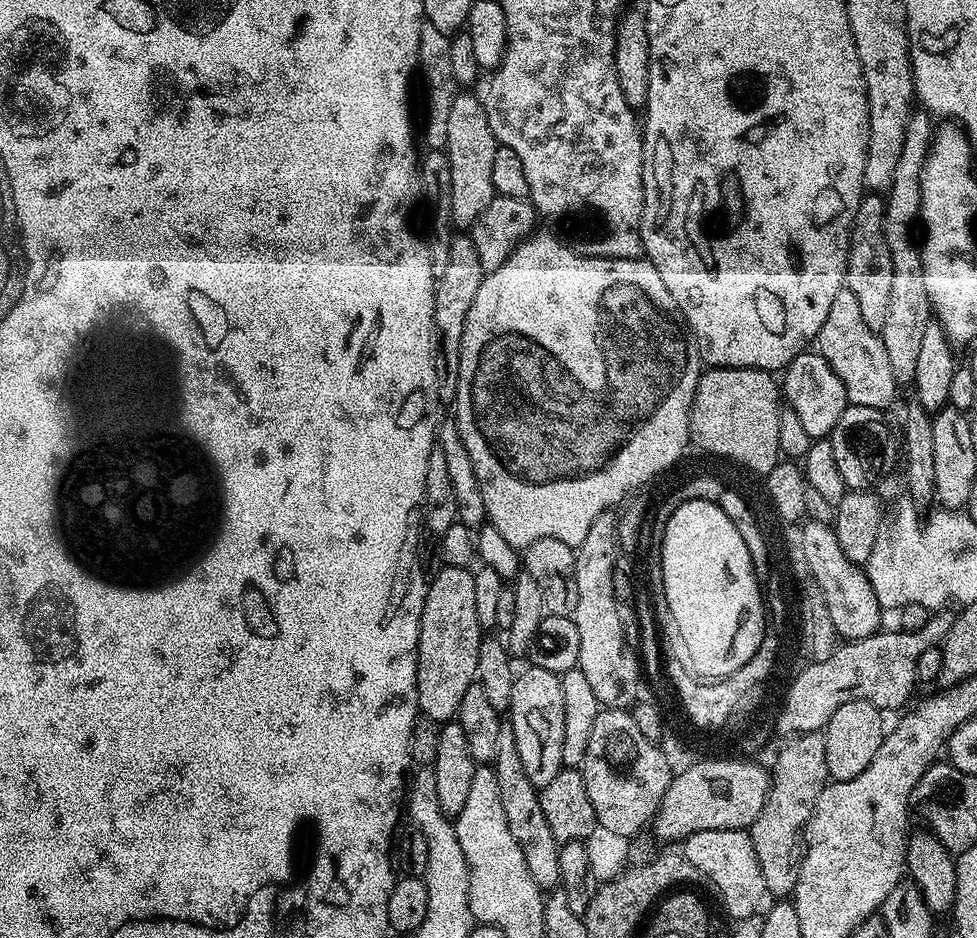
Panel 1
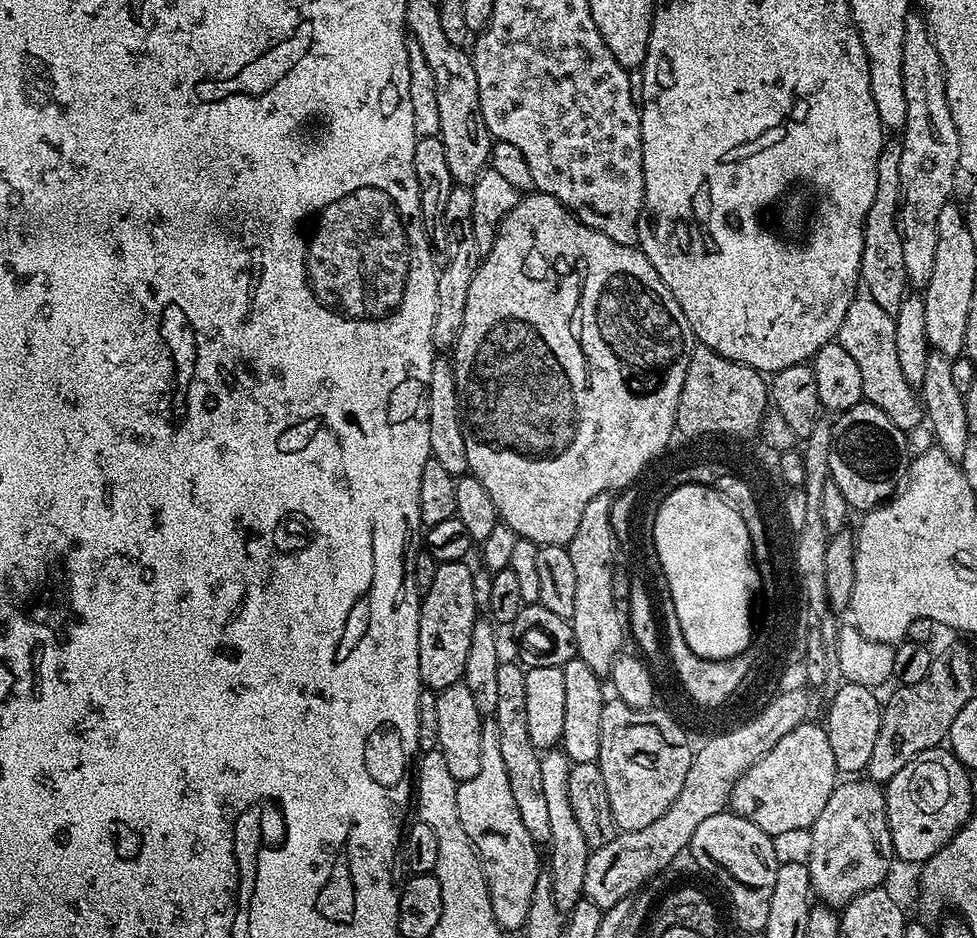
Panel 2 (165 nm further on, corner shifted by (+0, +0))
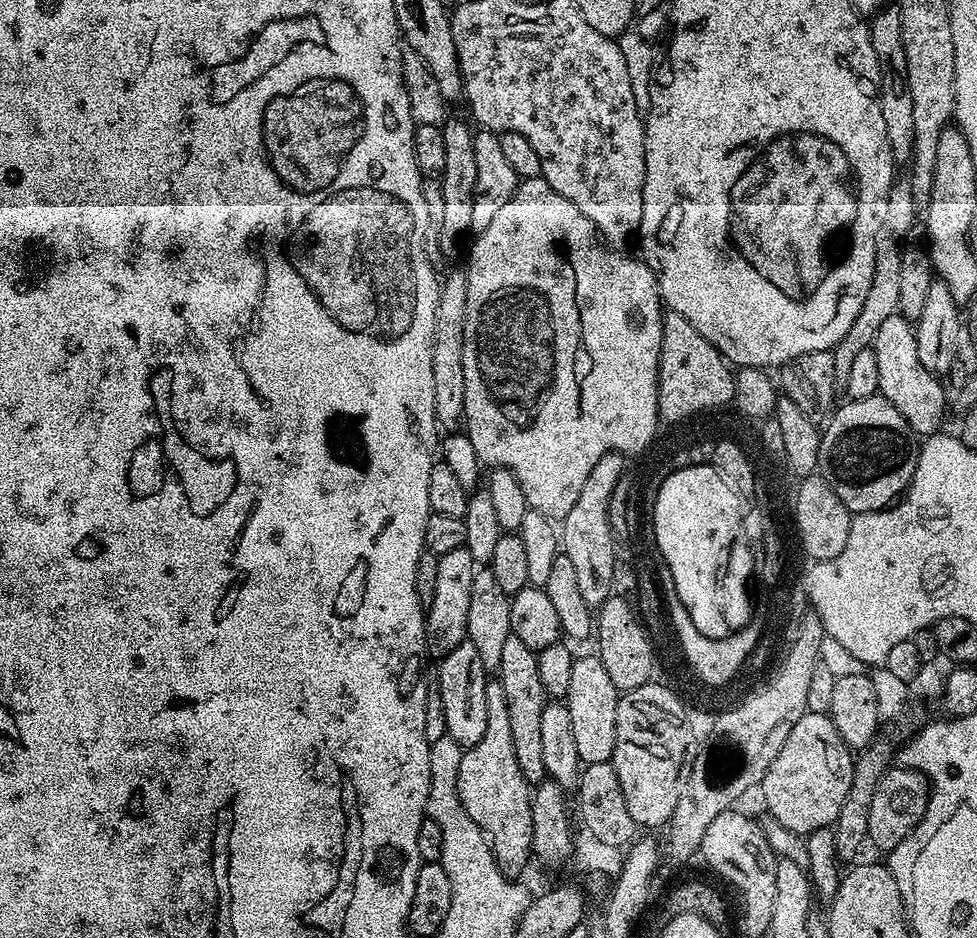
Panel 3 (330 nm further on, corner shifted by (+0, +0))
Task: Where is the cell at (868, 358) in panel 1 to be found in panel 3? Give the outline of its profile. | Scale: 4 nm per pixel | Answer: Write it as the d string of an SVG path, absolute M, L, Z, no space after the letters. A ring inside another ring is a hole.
M895 314L878 327L876 337L871 345L874 358L878 358L878 386L879 395L906 418L906 422L917 437L927 438L941 431L946 412L946 396L944 400L945 385L937 373L926 370L922 361L918 359L916 349L916 330L905 316Z

